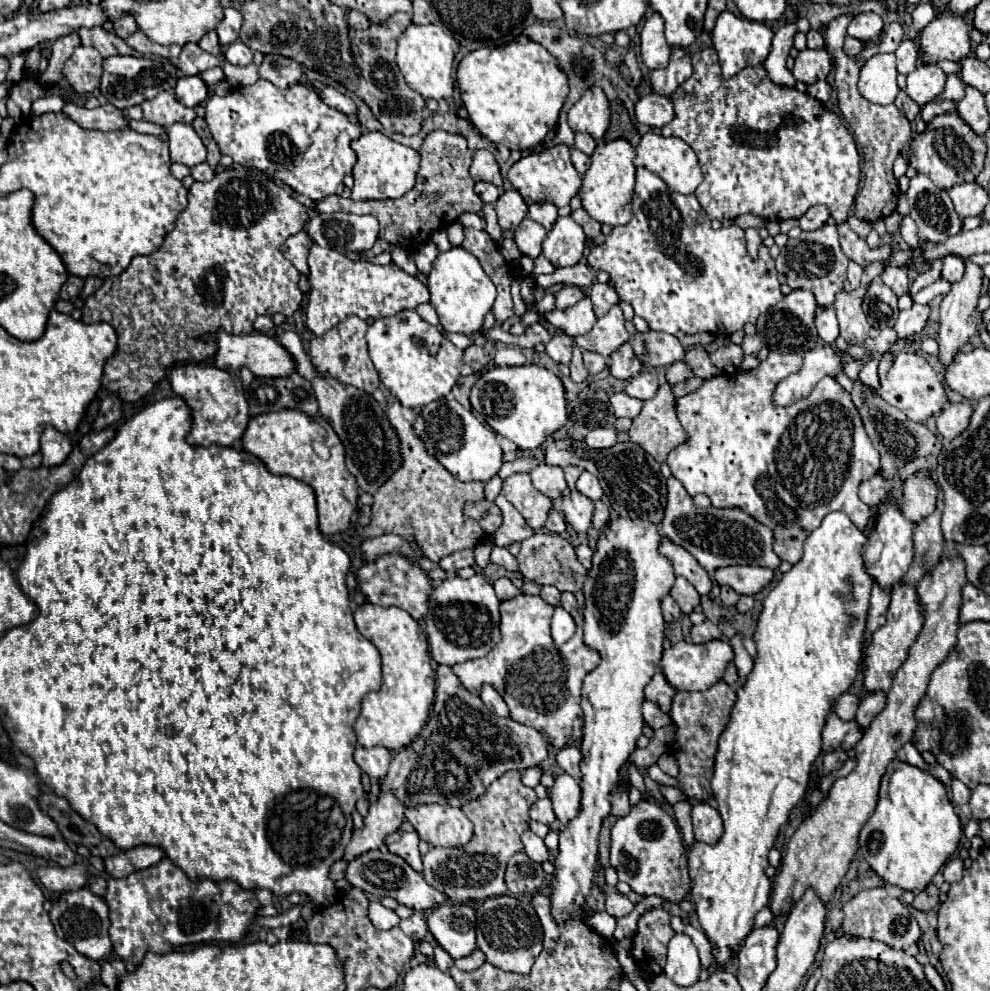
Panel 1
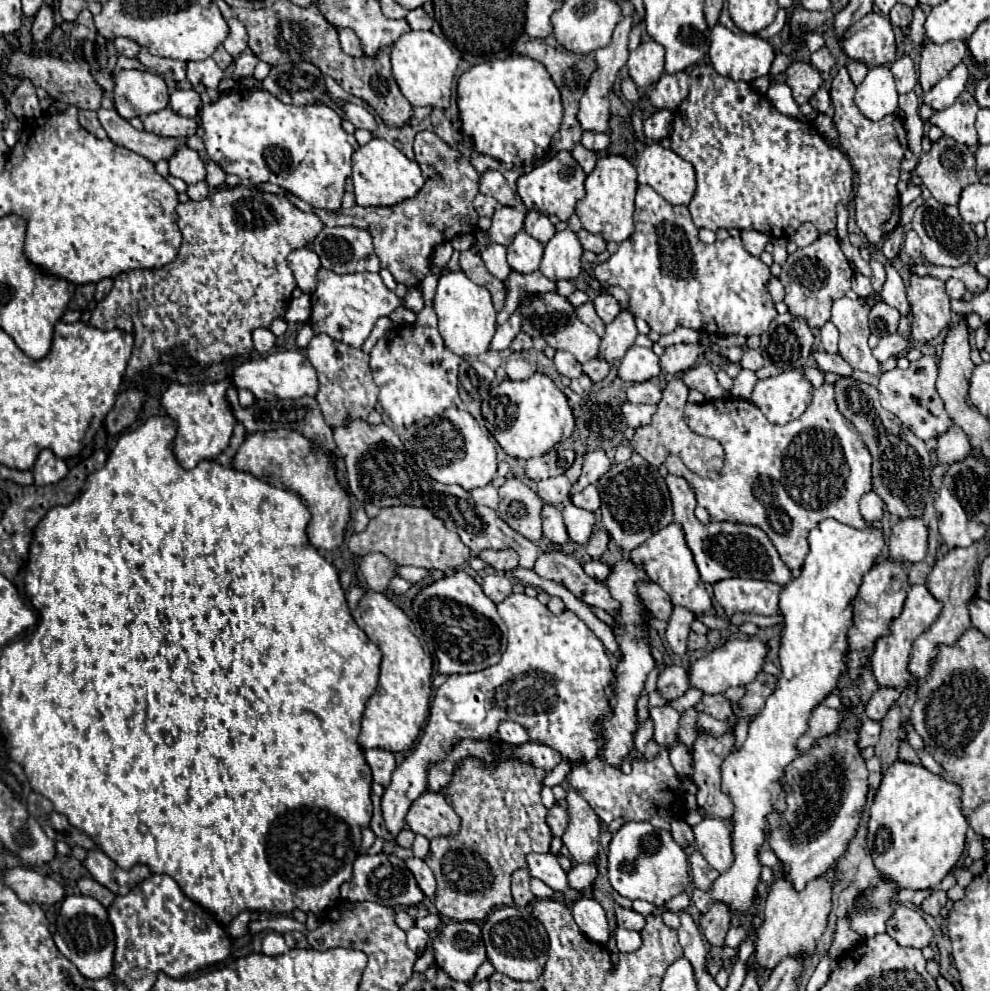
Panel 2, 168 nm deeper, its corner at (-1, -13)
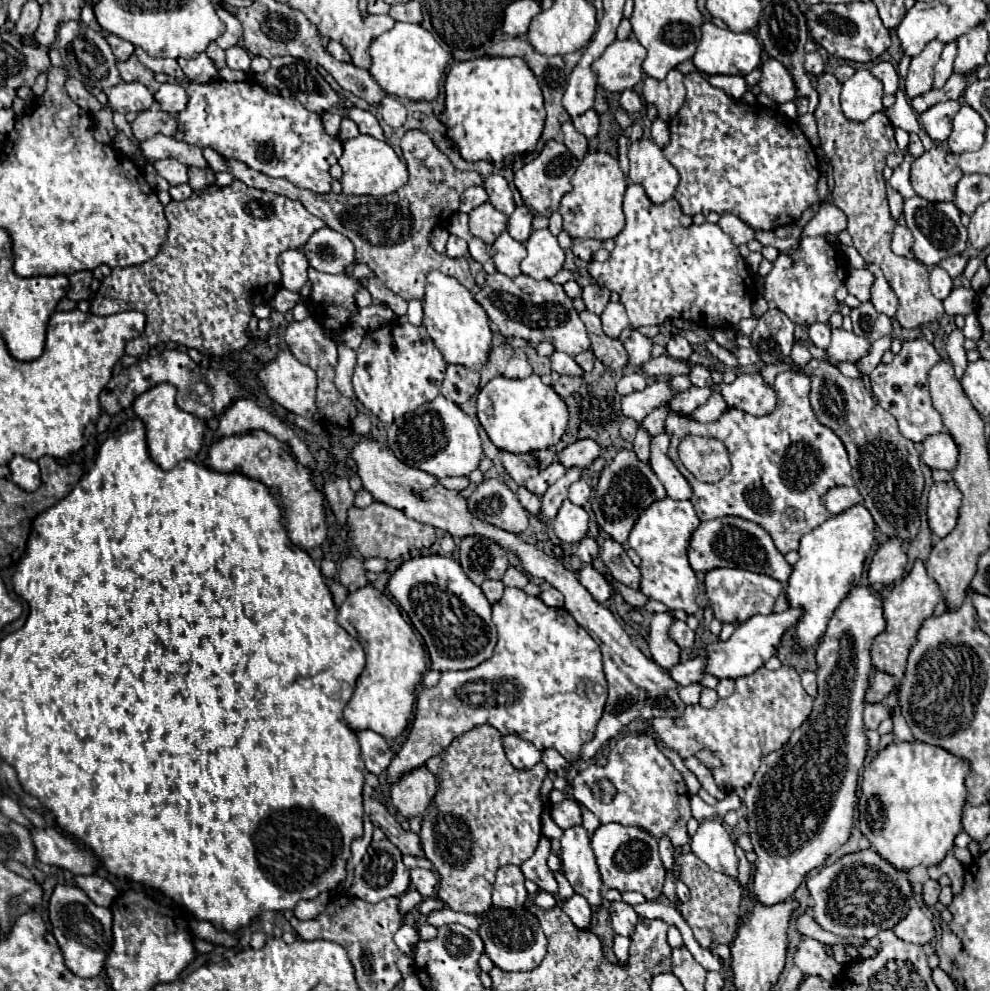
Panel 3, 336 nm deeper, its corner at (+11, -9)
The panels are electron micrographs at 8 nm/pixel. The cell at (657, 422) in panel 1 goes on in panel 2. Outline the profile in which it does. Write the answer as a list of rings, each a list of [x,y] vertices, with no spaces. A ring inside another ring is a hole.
[[[674,378],[666,384],[664,392],[662,392],[662,400],[658,402],[658,410],[652,418],[652,422],[648,426],[642,426],[636,430],[636,436],[632,440],[632,448],[634,452],[638,452],[640,456],[644,456],[652,466],[660,466],[666,460],[666,454],[678,454],[682,458],[682,462],[696,472],[702,478],[718,478],[724,466],[724,448],[706,436],[694,434],[682,416],[682,410],[686,406],[686,398],[688,398],[688,386],[684,384],[684,380]]]

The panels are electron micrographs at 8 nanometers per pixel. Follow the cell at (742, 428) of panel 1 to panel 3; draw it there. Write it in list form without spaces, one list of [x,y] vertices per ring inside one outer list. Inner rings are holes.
[[[782,372],[776,376],[774,388],[778,392],[780,406],[772,414],[758,418],[758,416],[746,414],[738,408],[728,408],[716,422],[702,424],[702,422],[694,422],[694,418],[690,418],[688,414],[670,412],[666,418],[666,432],[672,436],[670,446],[668,446],[670,460],[676,464],[676,468],[682,472],[682,476],[692,486],[690,502],[692,502],[698,518],[712,520],[712,518],[720,518],[720,516],[740,516],[744,520],[756,522],[772,536],[778,552],[788,554],[790,550],[798,550],[800,536],[804,536],[806,532],[810,532],[812,528],[820,526],[822,522],[826,522],[830,518],[830,512],[826,510],[826,504],[824,504],[826,492],[834,486],[852,486],[854,480],[852,480],[852,466],[848,462],[848,454],[846,454],[846,448],[842,446],[842,440],[828,426],[822,426],[818,422],[818,418],[814,418],[814,410],[810,406],[810,378],[806,378],[806,374],[798,374],[798,372]],[[688,434],[716,438],[716,440],[724,442],[724,446],[728,448],[732,468],[716,484],[698,482],[696,478],[692,478],[690,472],[684,470],[684,465],[681,465],[677,449],[678,442]]]

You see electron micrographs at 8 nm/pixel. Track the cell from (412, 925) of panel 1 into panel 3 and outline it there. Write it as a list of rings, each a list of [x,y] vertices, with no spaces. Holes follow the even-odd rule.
[[[400,926],[400,930],[396,932],[394,936],[394,942],[398,944],[398,948],[404,952],[404,954],[412,954],[416,944],[418,944],[418,930],[414,926]]]

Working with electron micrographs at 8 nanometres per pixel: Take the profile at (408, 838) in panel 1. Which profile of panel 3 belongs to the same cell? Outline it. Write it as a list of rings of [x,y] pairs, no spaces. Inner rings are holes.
[[[412,868],[410,870],[410,880],[412,880],[412,886],[426,898],[426,896],[432,896],[434,890],[436,890],[436,874],[430,872],[430,870],[424,870],[424,868]]]

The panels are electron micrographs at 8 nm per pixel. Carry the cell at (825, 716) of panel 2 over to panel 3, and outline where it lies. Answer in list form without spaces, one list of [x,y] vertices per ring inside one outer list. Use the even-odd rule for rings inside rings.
[[[762,666],[754,674],[738,678],[736,690],[728,698],[720,698],[714,708],[706,710],[700,704],[686,706],[682,718],[654,718],[652,726],[662,742],[674,748],[682,758],[692,756],[700,748],[716,752],[722,760],[722,766],[714,770],[714,780],[720,790],[730,790],[734,786],[746,788],[760,766],[760,758],[780,750],[792,732],[806,722],[812,712],[812,702],[794,668],[780,666],[772,672]]]

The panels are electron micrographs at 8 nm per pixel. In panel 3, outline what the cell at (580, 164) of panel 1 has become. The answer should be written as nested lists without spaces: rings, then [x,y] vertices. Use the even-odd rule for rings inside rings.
[[[564,122],[562,132],[564,132],[564,146],[576,156],[576,160],[582,160],[588,150],[588,140],[574,130],[572,122]]]

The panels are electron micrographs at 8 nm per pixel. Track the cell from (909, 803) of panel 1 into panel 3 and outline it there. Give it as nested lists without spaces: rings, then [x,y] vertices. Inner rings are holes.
[[[894,742],[886,746],[862,772],[860,784],[860,832],[870,846],[888,860],[896,870],[908,872],[914,866],[936,866],[954,848],[954,838],[962,830],[962,806],[966,800],[964,778],[968,776],[968,762],[950,752],[922,742]]]

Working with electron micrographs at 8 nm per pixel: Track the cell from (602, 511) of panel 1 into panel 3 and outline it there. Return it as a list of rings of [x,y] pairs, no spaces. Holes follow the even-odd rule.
[[[582,538],[580,542],[578,542],[578,556],[580,556],[580,560],[584,562],[584,564],[590,564],[592,562],[592,558],[598,554],[598,544],[596,544],[596,540],[594,538]]]

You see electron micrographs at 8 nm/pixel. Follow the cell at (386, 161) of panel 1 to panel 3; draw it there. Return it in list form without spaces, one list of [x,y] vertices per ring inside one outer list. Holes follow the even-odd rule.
[[[358,136],[344,142],[344,154],[340,156],[338,164],[344,170],[344,176],[340,180],[344,194],[366,194],[366,196],[386,196],[396,192],[400,186],[408,182],[408,170],[406,162],[382,140],[376,140],[372,136]]]

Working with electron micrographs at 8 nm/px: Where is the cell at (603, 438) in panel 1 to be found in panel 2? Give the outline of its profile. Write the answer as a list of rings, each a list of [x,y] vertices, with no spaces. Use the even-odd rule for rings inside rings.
[[[590,450],[590,452],[586,452],[582,474],[580,474],[578,482],[572,486],[570,496],[574,496],[576,492],[584,490],[590,484],[598,484],[600,476],[604,476],[608,472],[608,468],[610,468],[610,460],[608,460],[604,450]]]

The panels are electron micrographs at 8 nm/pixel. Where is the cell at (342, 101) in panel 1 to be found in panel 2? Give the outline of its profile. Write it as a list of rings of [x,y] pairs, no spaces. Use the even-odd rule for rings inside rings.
[[[344,104],[344,114],[346,118],[356,126],[356,128],[366,128],[370,132],[374,132],[378,128],[374,116],[364,108],[364,106],[356,106],[356,104]]]

